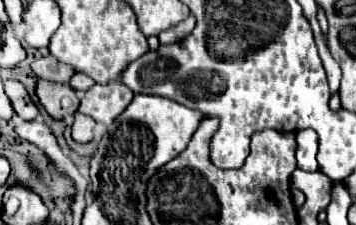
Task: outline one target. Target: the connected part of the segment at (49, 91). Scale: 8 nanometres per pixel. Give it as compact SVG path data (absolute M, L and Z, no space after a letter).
M38 79L36 95L38 95L42 107L54 119L62 119L66 113L76 113L78 105L80 105L76 91L72 91L72 87L68 83L60 85L60 83Z

